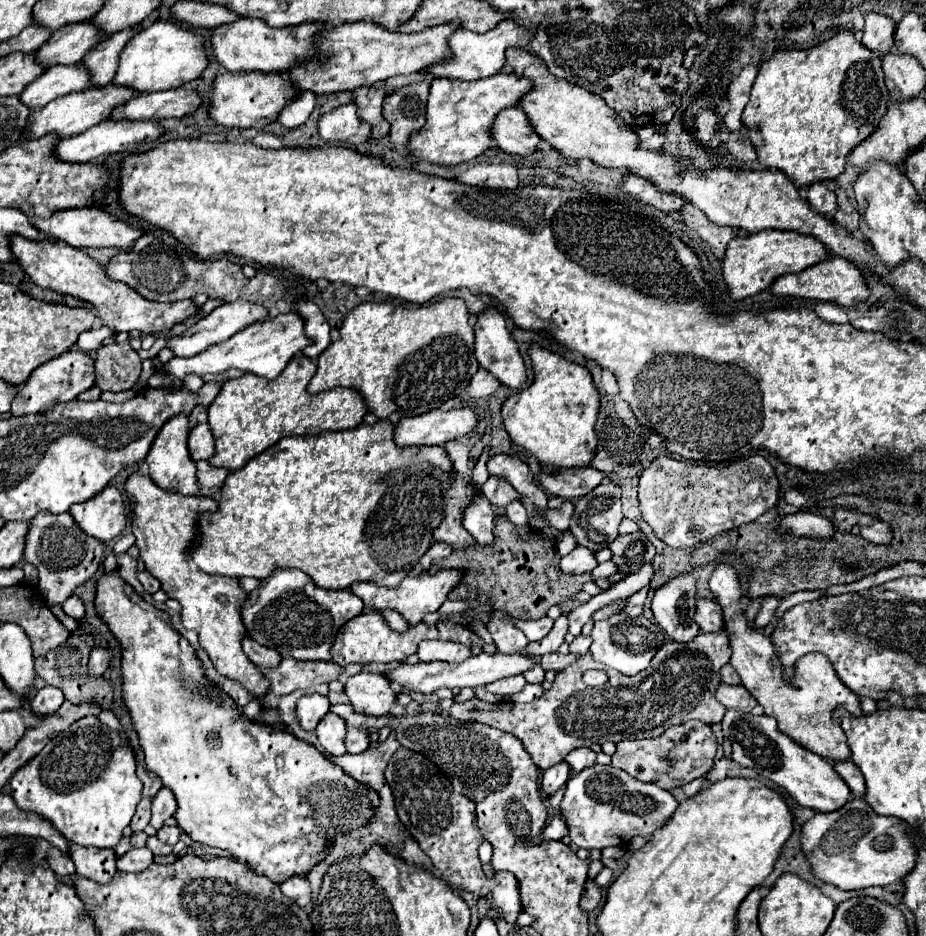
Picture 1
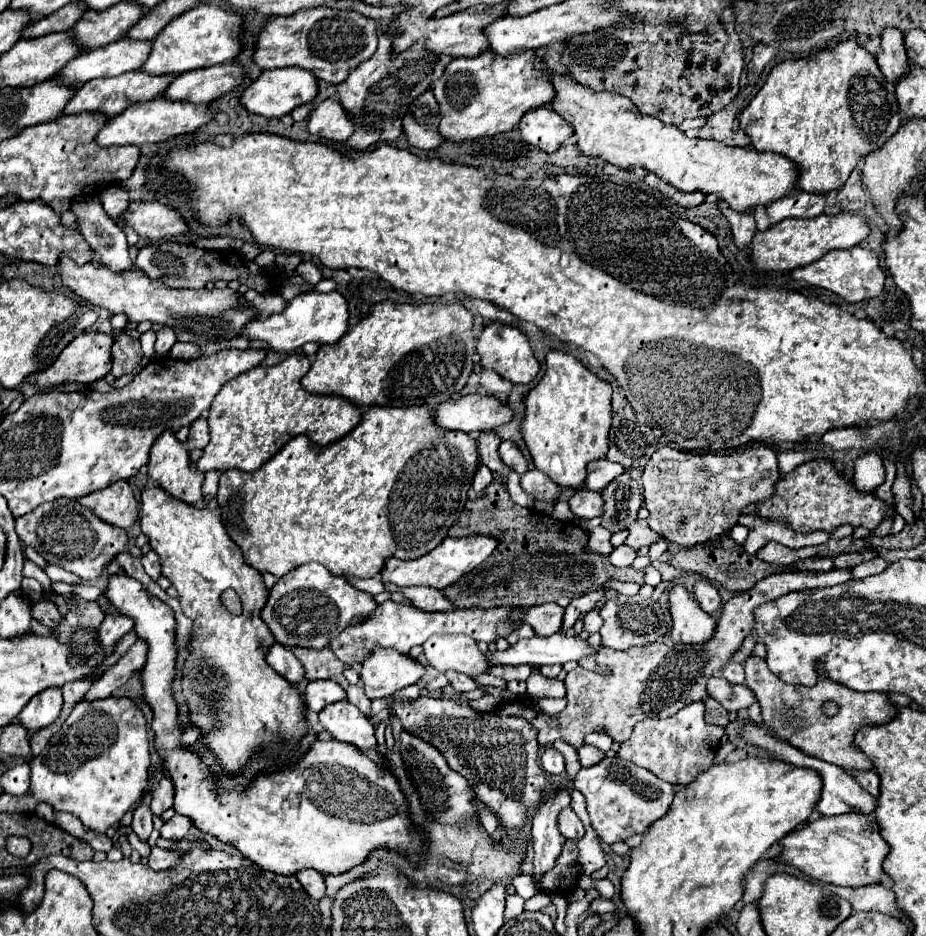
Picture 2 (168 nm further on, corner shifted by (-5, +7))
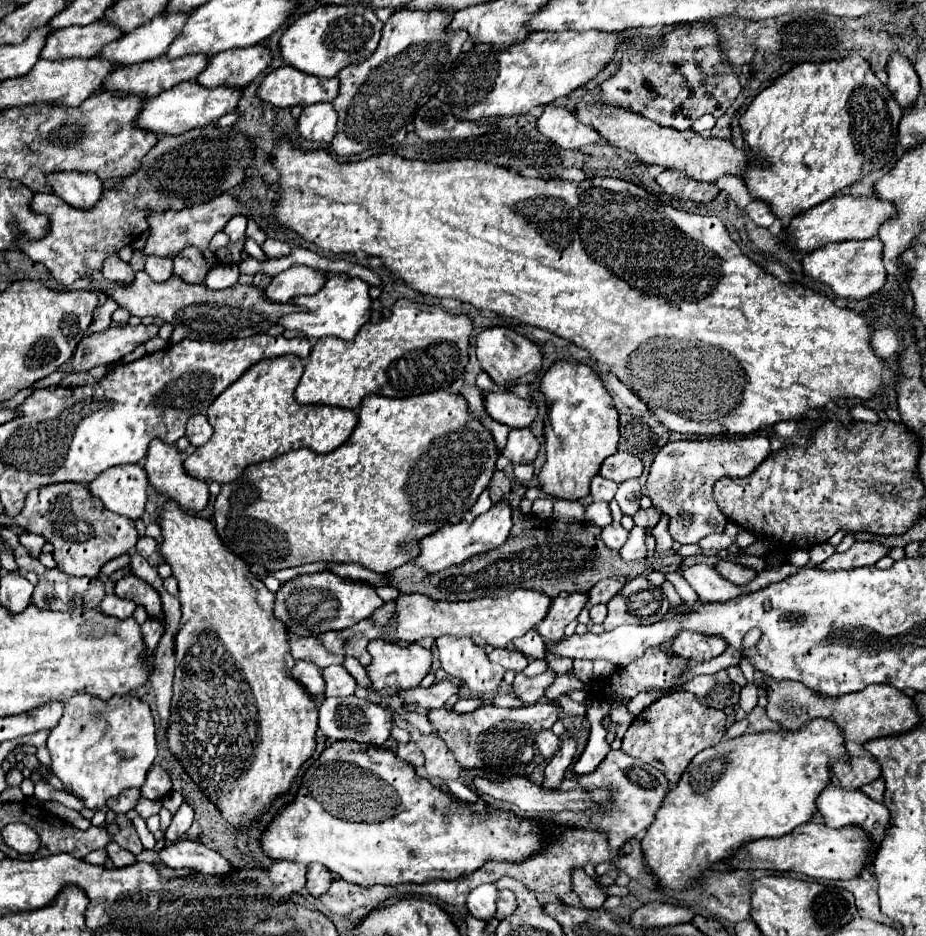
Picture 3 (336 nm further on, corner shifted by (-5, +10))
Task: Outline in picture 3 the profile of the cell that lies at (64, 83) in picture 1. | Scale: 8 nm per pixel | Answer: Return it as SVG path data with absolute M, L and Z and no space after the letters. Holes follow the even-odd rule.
M169 12L163 16L157 16L137 30L131 30L123 38L111 42L103 48L99 56L115 62L115 64L137 64L145 60L153 60L161 54L165 54L165 48L181 34L187 18L191 12Z

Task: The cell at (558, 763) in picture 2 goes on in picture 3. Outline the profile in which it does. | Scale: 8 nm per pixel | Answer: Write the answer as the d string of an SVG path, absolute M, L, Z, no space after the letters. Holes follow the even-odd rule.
M539 730L535 734L535 744L545 758L551 758L559 750L559 738L551 730Z

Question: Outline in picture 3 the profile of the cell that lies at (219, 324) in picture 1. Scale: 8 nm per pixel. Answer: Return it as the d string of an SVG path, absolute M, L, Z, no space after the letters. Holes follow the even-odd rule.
M291 266L285 272L277 274L265 294L271 302L291 302L301 294L315 294L327 282L327 274L313 270L309 266Z

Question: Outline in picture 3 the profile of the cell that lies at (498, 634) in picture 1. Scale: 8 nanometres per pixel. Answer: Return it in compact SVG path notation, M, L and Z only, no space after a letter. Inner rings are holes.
M529 630L525 636L515 638L513 644L515 644L515 648L521 650L527 658L533 658L533 660L545 658L545 642L543 642L543 638L541 638L535 630Z

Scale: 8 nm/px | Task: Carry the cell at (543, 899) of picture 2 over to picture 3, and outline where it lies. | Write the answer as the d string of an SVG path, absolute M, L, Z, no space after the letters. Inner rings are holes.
M501 890L499 896L497 896L497 916L499 918L507 918L515 912L517 908L517 902L515 902L515 894L511 890Z

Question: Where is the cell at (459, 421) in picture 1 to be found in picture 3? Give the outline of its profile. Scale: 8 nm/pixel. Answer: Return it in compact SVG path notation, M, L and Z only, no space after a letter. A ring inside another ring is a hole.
M509 390L485 394L485 410L491 418L509 428L529 428L537 418L537 404L533 400L517 398Z

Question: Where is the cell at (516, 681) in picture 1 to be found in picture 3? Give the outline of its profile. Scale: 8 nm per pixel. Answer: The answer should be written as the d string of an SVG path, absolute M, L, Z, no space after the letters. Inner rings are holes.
M495 648L489 654L489 660L501 664L505 670L515 670L515 672L521 672L529 664L529 660L519 650L507 650L507 648Z

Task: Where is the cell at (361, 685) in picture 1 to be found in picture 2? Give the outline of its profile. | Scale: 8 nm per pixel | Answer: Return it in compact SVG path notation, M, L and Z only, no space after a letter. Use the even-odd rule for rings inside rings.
M377 649L369 659L363 661L363 691L371 701L385 699L407 685L415 685L423 673L425 669L409 655L395 653L393 649Z

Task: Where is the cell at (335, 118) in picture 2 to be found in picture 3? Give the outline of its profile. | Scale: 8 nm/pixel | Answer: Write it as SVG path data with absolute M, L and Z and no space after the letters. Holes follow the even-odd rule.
M333 104L303 106L297 120L297 130L305 140L329 144L337 132L337 112Z

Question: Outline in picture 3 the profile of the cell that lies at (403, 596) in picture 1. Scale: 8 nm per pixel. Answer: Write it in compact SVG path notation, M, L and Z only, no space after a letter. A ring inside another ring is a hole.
M501 500L497 504L493 504L489 508L489 512L477 516L471 522L457 522L457 526L445 526L445 530L437 530L437 534L429 534L429 538L425 538L425 542L421 542L421 552L419 556L413 560L417 566L425 568L427 572L441 572L453 564L461 564L465 560L469 560L475 554L481 552L489 552L497 546L501 546L511 530L513 522L511 522L511 506L509 502Z

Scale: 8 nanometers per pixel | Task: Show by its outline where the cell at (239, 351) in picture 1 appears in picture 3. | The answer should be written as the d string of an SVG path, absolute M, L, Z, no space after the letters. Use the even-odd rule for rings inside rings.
M335 274L327 280L327 284L313 296L301 296L297 304L307 306L307 312L287 314L281 318L281 326L289 330L301 330L307 338L323 338L323 336L337 336L343 340L351 340L359 328L369 322L371 316L371 296L369 284L361 278L351 278L345 274Z

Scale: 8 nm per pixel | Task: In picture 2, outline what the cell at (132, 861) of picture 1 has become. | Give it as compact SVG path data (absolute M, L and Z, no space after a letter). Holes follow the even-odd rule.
M153 847L151 855L149 855L149 865L153 869L169 869L169 867L177 865L181 855L183 853L179 853L179 851L167 851L167 849L161 849L161 847Z

